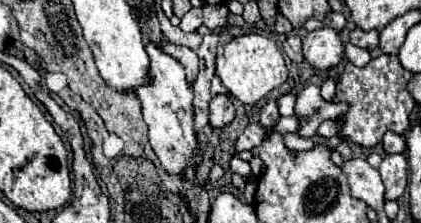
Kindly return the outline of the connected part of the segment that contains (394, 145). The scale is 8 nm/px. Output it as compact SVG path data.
M387 131L385 135L383 135L383 149L389 153L389 155L393 155L393 153L403 153L405 151L405 137L403 135L397 135L397 133L393 133L393 131Z

